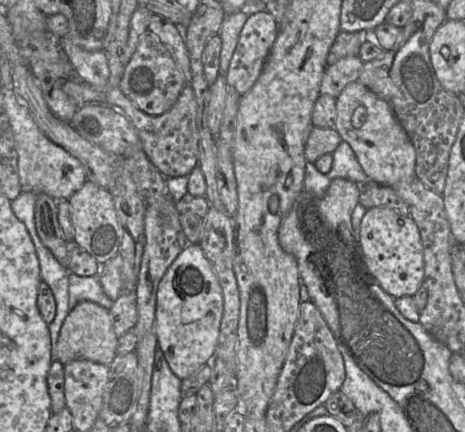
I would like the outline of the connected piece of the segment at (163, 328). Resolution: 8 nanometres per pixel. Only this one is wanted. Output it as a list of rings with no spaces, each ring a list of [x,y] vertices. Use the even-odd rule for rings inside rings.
[[[190,244],[182,250],[178,257],[173,261],[169,266],[166,273],[162,277],[158,285],[157,290],[157,305],[156,305],[156,335],[157,335],[157,344],[163,352],[165,359],[171,369],[171,371],[180,379],[183,380],[194,372],[199,370],[207,362],[211,361],[215,357],[215,350],[218,342],[219,332],[220,332],[220,323],[223,315],[223,294],[222,289],[217,279],[217,276],[206,258],[201,246],[199,244]]]

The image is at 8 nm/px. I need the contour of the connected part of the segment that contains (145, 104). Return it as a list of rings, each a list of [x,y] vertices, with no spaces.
[[[147,31],[140,38],[117,87],[141,111],[158,116],[167,112],[174,105],[185,84],[182,71],[165,45],[159,41],[154,33]]]

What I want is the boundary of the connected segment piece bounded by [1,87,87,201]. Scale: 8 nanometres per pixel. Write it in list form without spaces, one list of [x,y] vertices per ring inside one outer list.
[[[1,87],[1,92],[16,144],[21,190],[34,194],[45,193],[57,201],[68,200],[87,180],[82,164],[42,133],[30,115],[26,104],[16,95],[13,88]]]

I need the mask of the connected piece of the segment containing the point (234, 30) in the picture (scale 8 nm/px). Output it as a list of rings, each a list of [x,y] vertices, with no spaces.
[[[237,11],[226,15],[218,35],[222,41],[220,53],[219,74],[226,75],[230,65],[231,58],[239,40],[241,30],[248,18],[248,14],[243,11]]]

